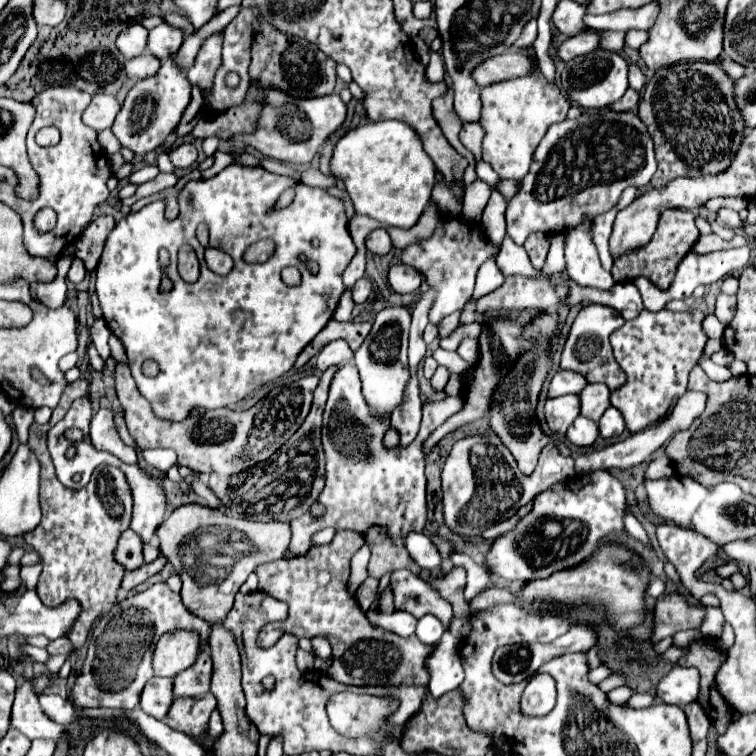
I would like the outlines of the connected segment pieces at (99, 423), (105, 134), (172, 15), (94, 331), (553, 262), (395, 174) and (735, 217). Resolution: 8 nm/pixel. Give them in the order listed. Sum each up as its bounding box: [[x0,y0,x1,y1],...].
[[90,410,138,464],[97,129,121,155],[162,12,192,36],[89,320,112,360],[542,234,564,274],[330,120,436,228],[718,210,744,228]]

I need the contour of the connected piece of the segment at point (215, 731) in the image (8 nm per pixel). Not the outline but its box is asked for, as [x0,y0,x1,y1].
[209,709,224,738]

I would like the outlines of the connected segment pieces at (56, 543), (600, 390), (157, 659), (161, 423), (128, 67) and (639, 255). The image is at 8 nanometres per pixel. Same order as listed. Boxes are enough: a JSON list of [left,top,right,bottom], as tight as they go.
[[24,380,132,650],[580,384,610,422],[154,630,200,678],[114,364,318,476],[124,54,160,78],[612,208,700,288]]

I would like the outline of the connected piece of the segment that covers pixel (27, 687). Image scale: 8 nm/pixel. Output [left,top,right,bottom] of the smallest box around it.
[12,680,62,740]

